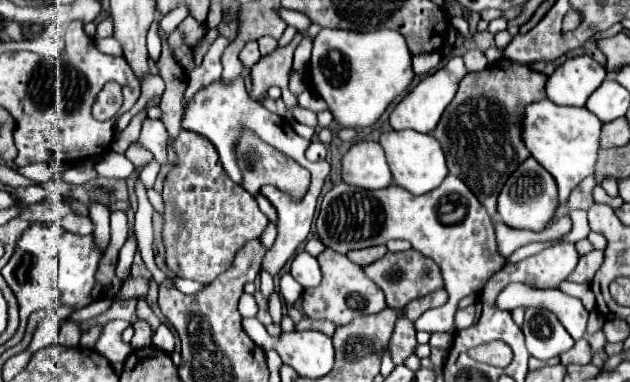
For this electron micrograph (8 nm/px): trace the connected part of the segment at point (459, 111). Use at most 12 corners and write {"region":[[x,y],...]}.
{"region":[[500,58],[430,132],[494,222],[546,74]]}

